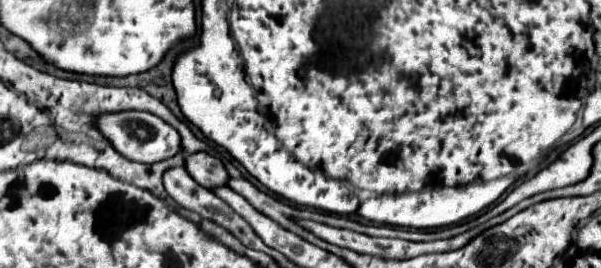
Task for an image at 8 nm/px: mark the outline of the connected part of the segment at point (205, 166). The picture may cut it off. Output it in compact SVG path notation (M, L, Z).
M192 153L186 157L186 169L192 175L196 183L200 183L206 189L216 189L222 185L228 185L228 171L224 163L208 153Z

